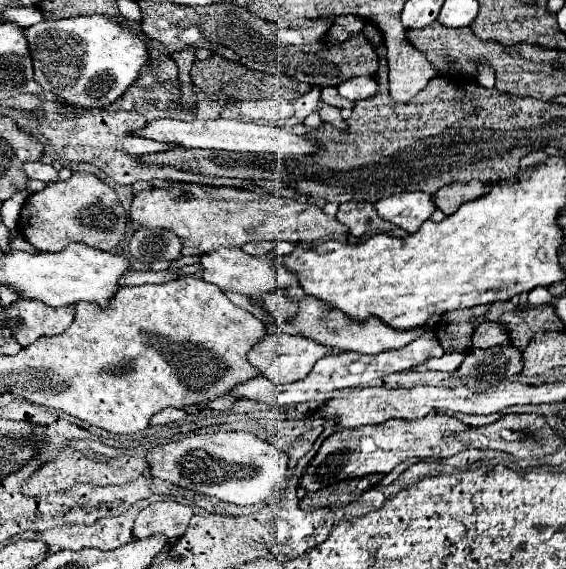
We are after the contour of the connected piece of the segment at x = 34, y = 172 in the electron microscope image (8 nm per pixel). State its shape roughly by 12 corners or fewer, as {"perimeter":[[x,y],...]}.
{"perimeter":[[43,163],[23,165],[27,179],[57,181],[57,171]]}

